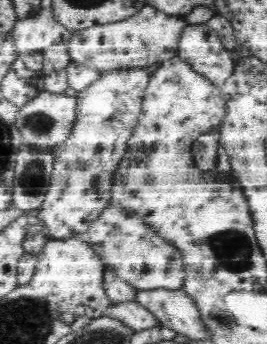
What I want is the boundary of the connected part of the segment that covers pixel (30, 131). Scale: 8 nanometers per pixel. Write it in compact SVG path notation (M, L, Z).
M44 90L36 99L26 103L18 112L16 124L25 143L34 143L40 150L54 149L61 145L72 132L77 117L77 97L53 94Z

